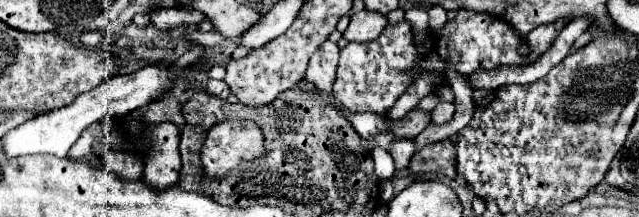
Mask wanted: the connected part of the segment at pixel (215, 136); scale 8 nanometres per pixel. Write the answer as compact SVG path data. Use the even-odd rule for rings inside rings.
M222 121L222 123L212 125L212 129L208 129L206 133L206 139L200 151L204 175L208 175L210 179L222 179L226 173L234 171L240 163L254 161L264 155L266 155L264 131L260 125L252 121Z

